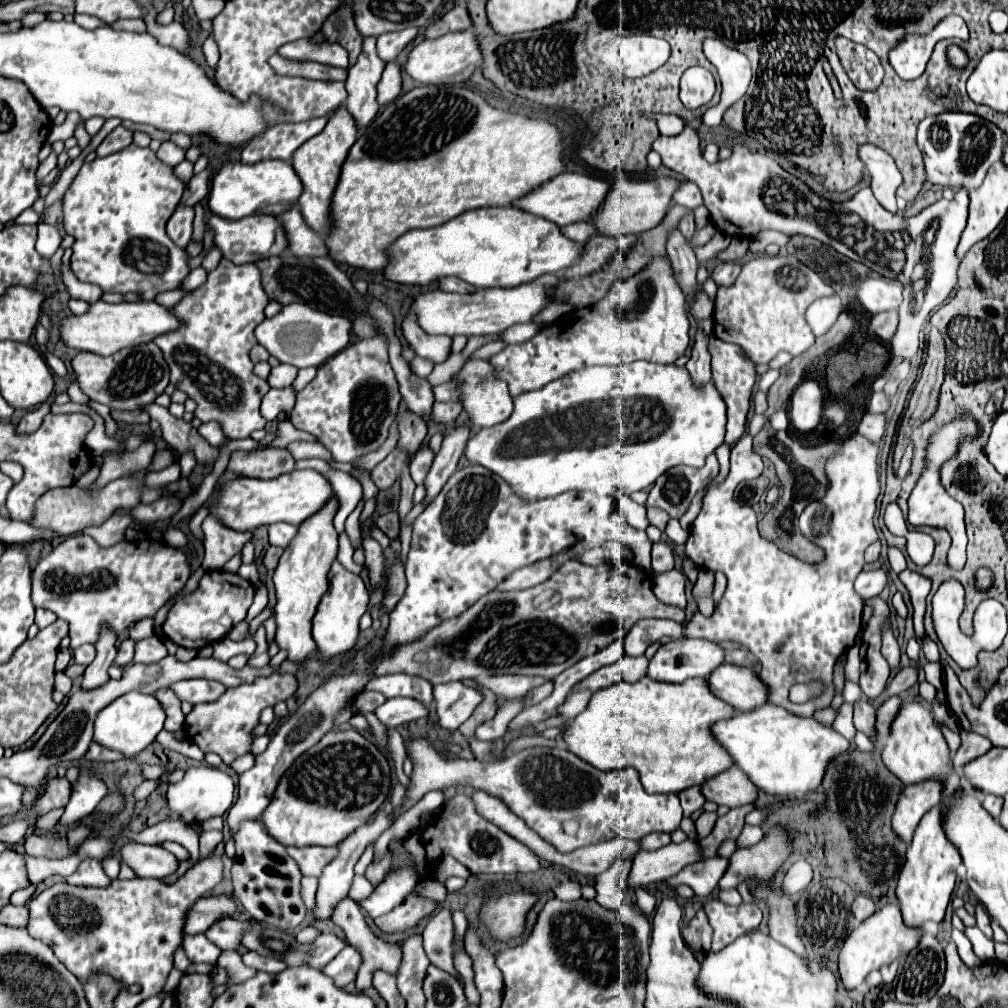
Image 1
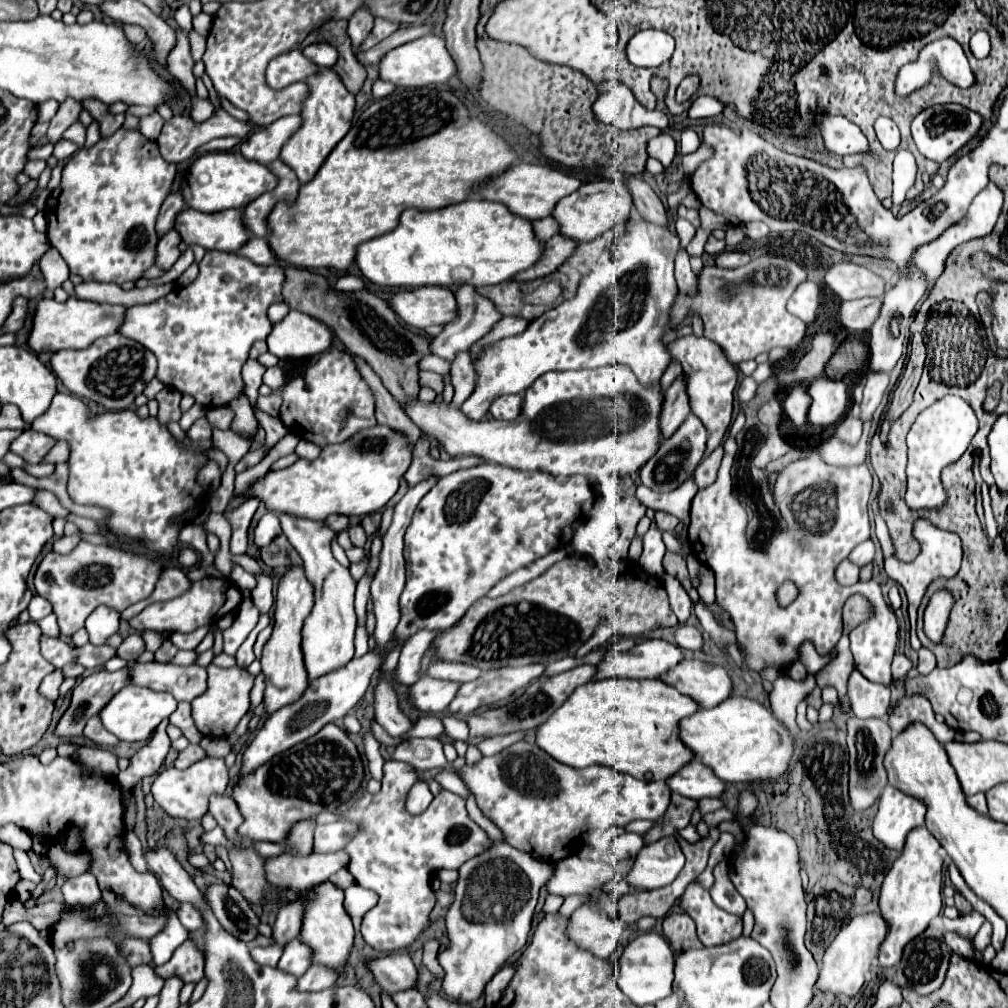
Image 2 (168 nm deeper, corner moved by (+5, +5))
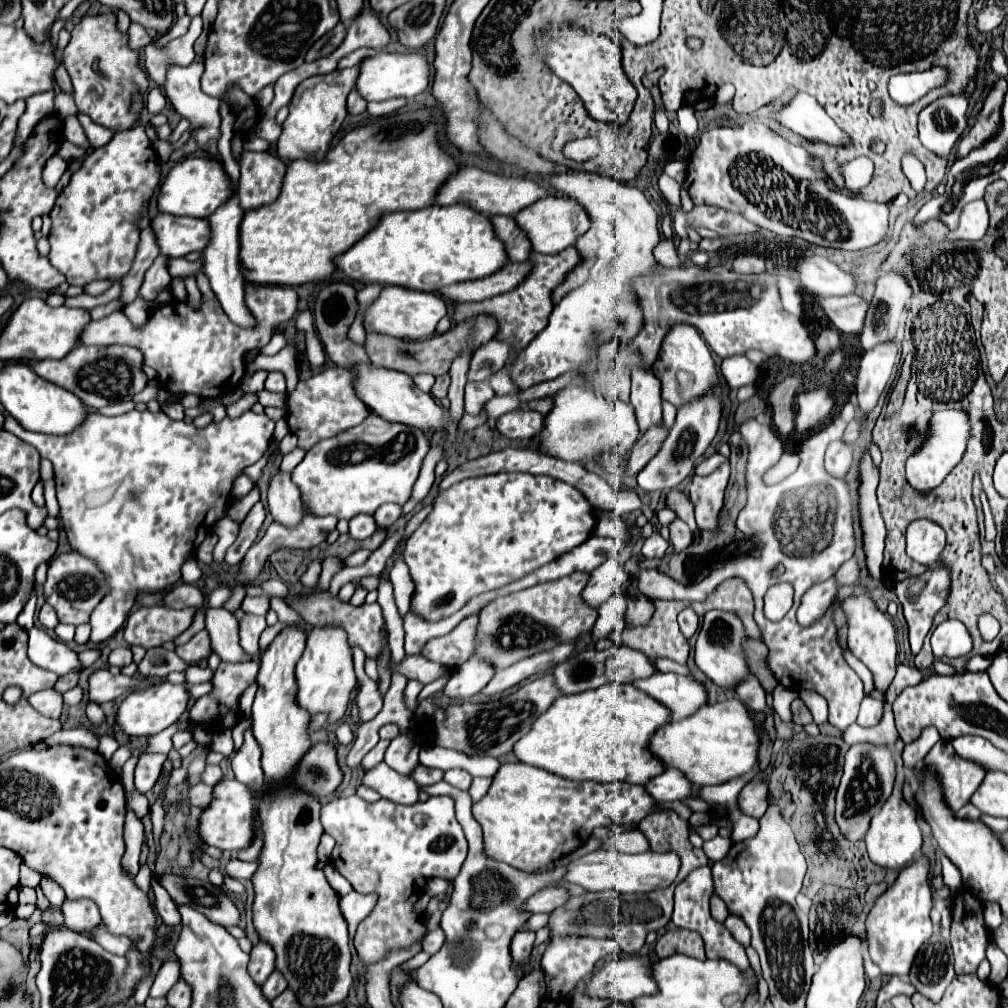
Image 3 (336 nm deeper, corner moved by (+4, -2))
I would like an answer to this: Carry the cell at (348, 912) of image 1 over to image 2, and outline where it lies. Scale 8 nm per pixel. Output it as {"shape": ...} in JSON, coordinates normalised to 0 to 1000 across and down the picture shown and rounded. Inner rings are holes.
{"shape":[[[392,944],[388,948],[366,952],[366,962],[370,964],[372,974],[388,988],[396,982],[414,978],[414,962],[404,944]]]}

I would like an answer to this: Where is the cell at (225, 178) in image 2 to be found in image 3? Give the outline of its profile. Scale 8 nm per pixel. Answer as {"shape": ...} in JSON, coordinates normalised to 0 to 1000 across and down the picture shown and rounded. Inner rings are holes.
{"shape":[[[187,156],[171,166],[157,189],[157,207],[171,213],[208,215],[234,191],[234,182],[222,170],[222,164],[206,156]]]}

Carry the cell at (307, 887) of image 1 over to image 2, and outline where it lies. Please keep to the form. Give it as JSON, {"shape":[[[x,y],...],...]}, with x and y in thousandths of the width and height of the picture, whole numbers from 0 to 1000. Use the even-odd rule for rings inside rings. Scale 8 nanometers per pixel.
{"shape":[[[326,845],[326,847],[309,847],[309,849],[271,849],[263,853],[265,873],[273,881],[301,883],[309,877],[324,873],[334,863],[342,861],[344,847]]]}

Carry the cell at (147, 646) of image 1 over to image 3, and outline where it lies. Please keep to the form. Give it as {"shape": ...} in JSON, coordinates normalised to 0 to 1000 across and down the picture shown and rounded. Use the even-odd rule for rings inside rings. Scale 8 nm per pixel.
{"shape":[[[117,642],[109,648],[109,660],[117,660],[117,662],[125,662],[131,658],[131,646],[129,642]]]}

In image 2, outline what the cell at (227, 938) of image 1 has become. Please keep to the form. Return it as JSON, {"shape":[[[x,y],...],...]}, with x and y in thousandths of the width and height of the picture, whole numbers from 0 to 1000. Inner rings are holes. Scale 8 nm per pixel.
{"shape":[[[178,897],[178,901],[174,903],[174,907],[176,907],[178,915],[180,915],[188,925],[201,921],[201,911],[199,911],[199,907],[197,907],[189,897]]]}

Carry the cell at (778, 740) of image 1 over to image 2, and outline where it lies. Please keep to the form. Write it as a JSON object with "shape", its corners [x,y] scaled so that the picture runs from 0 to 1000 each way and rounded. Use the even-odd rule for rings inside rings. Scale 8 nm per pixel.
{"shape":[[[723,690],[709,702],[691,704],[678,712],[674,716],[674,732],[717,776],[771,774],[781,768],[787,748],[787,734],[769,708],[739,690]]]}

